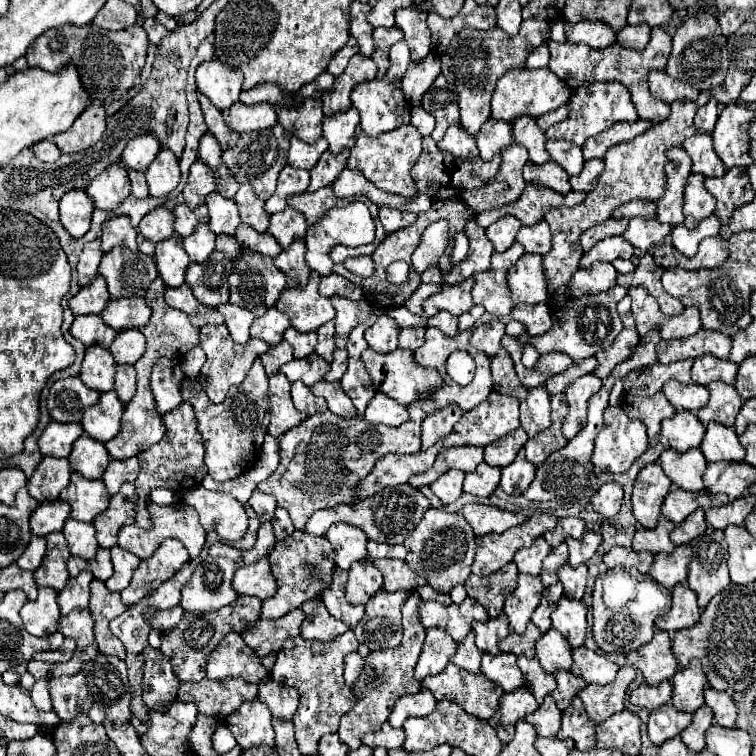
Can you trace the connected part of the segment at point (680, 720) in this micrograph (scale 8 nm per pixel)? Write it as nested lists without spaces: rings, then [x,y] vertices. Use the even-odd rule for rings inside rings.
[[[666,704],[666,706],[650,712],[648,736],[656,746],[660,746],[662,742],[678,736],[690,724],[690,720],[692,720],[692,714],[680,712],[674,706]]]

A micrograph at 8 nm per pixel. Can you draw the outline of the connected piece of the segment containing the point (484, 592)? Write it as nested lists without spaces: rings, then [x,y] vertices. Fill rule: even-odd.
[[[510,562],[492,576],[470,574],[464,586],[468,590],[468,596],[476,598],[486,608],[488,616],[494,618],[502,612],[506,596],[516,588],[516,576],[518,576],[518,568],[514,562]]]

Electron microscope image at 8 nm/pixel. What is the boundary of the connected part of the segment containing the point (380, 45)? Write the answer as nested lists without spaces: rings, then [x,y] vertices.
[[[396,26],[394,28],[376,28],[374,30],[374,54],[372,54],[372,60],[378,66],[378,76],[376,78],[382,78],[388,72],[388,68],[390,68],[390,58],[388,58],[390,46],[400,42],[402,38],[404,38],[404,34]]]

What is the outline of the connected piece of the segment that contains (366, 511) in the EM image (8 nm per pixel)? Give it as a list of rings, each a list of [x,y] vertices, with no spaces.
[[[400,484],[396,488],[386,488],[378,492],[378,496],[372,496],[370,500],[358,500],[352,504],[338,504],[334,508],[318,510],[314,516],[310,516],[308,524],[304,526],[304,532],[314,534],[314,536],[324,536],[330,524],[334,522],[348,522],[352,526],[358,526],[364,530],[364,534],[372,540],[384,542],[384,544],[402,544],[406,536],[418,526],[422,520],[424,512],[430,508],[430,500],[414,486],[410,484]]]

